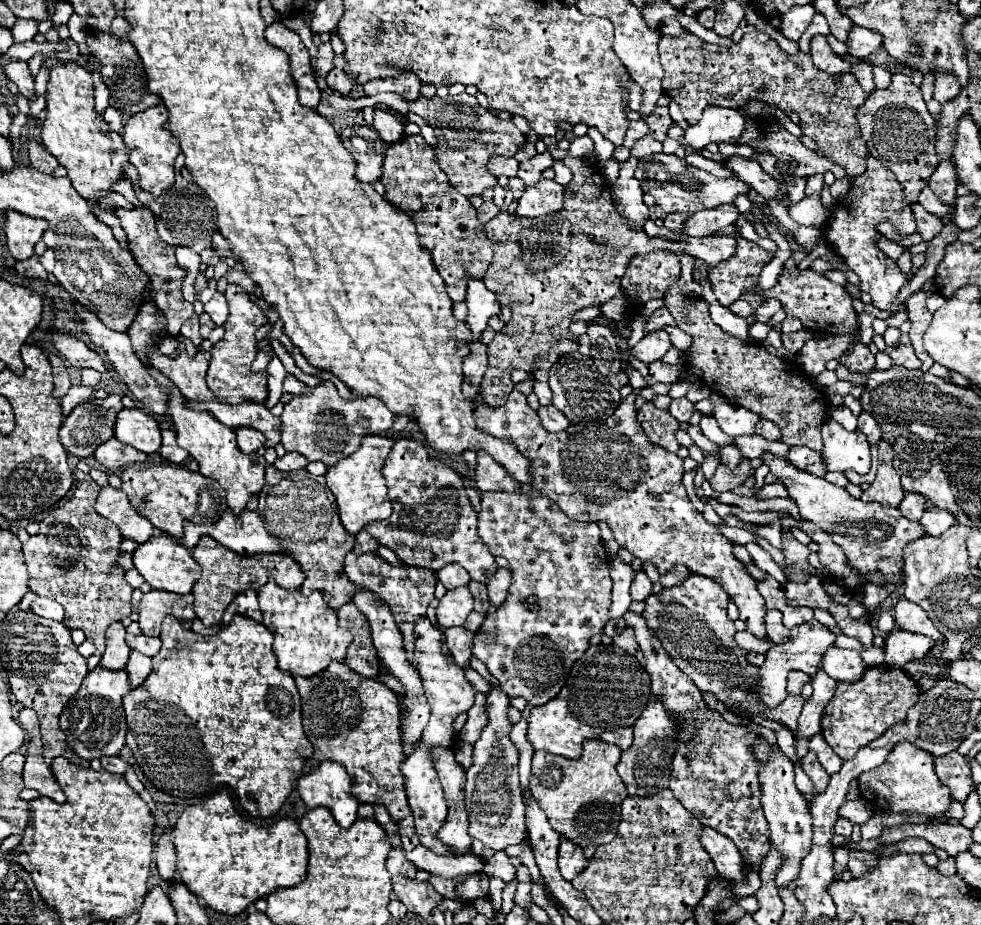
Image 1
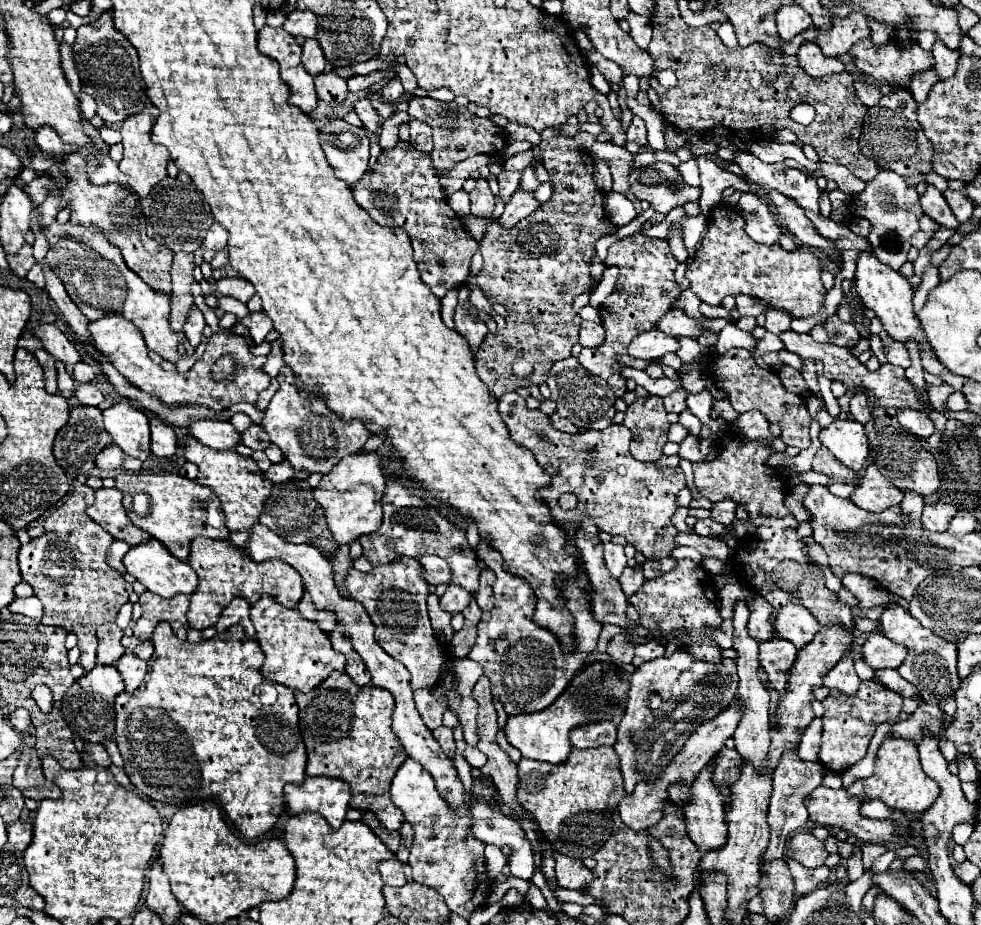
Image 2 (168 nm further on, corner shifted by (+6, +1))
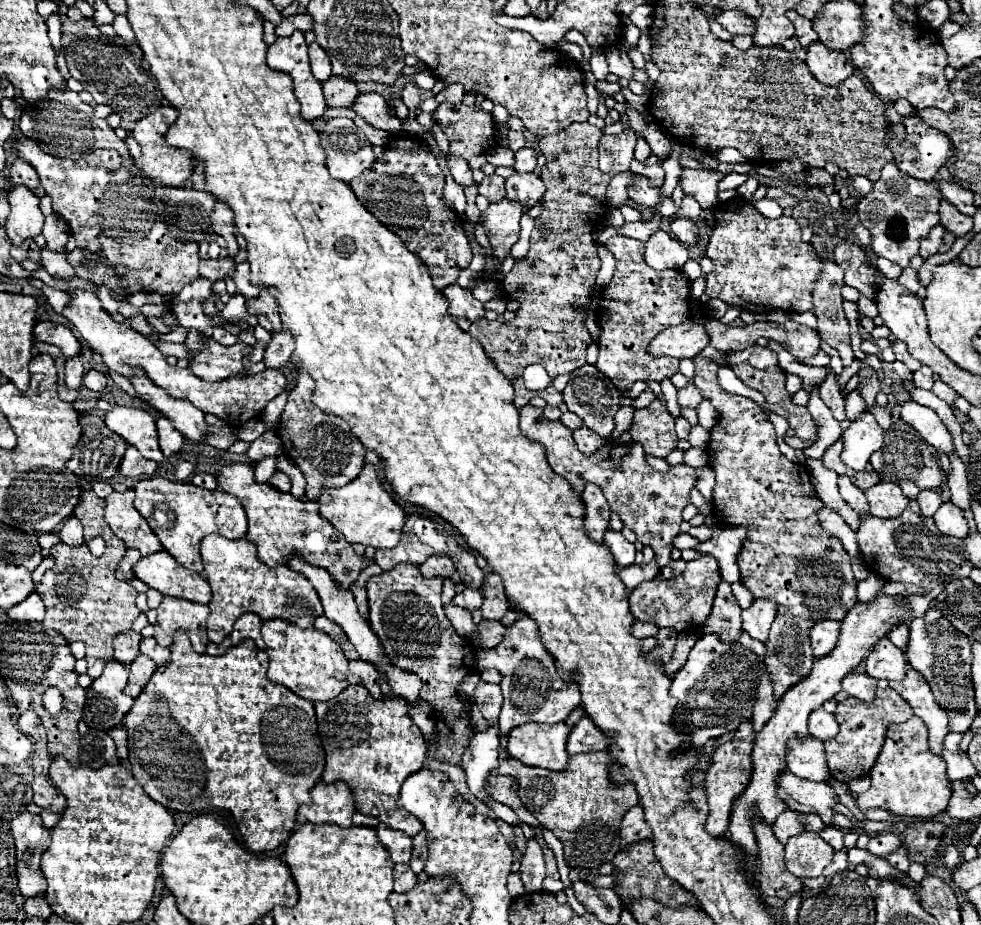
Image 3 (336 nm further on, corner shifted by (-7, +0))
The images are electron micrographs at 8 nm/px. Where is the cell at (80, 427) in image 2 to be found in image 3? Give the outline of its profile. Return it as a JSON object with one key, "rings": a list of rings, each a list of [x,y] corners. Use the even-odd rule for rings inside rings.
{"rings":[[[96,415],[80,419],[82,437],[74,447],[72,459],[66,463],[74,475],[86,475],[94,479],[112,479],[124,457],[128,443],[112,433],[106,423]]]}

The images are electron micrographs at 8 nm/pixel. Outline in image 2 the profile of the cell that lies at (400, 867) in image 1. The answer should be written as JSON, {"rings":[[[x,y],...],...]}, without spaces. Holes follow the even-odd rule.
{"rings":[[[387,860],[387,862],[381,862],[379,864],[379,872],[383,876],[383,882],[387,886],[403,886],[407,880],[405,880],[405,874],[403,874],[403,864],[399,860]]]}

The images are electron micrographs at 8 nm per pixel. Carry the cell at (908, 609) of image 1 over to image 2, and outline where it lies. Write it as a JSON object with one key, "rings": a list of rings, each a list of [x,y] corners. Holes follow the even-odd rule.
{"rings":[[[889,604],[881,616],[881,626],[883,626],[883,634],[887,634],[887,638],[905,644],[909,648],[909,654],[905,658],[905,662],[897,668],[897,672],[909,680],[921,694],[921,698],[925,702],[935,702],[941,706],[941,710],[947,714],[943,718],[943,726],[947,726],[947,722],[951,720],[953,712],[955,712],[955,690],[959,686],[959,674],[957,674],[957,650],[953,642],[947,642],[945,638],[935,636],[931,630],[923,628],[919,624],[919,620],[915,620],[907,610],[903,610],[903,606],[899,604]]]}

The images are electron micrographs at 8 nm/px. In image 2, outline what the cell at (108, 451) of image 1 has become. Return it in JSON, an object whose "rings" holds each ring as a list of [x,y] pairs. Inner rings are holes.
{"rings":[[[109,444],[97,454],[95,466],[99,470],[107,470],[107,472],[111,472],[111,470],[141,470],[141,460],[125,454],[123,450],[119,450],[119,446]]]}

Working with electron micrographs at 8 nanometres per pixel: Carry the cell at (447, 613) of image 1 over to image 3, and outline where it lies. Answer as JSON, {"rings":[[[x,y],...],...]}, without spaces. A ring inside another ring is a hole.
{"rings":[[[466,587],[462,593],[456,593],[456,597],[452,599],[452,603],[454,603],[456,607],[468,609],[468,611],[476,611],[476,609],[480,609],[480,605],[482,605],[482,595],[480,595],[480,591]]]}

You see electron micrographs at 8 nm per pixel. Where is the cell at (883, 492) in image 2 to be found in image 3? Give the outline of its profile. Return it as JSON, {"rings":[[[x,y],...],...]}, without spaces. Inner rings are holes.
{"rings":[[[880,481],[878,485],[866,489],[864,495],[870,503],[870,513],[882,519],[898,517],[910,501],[896,483],[888,483],[888,481]]]}

